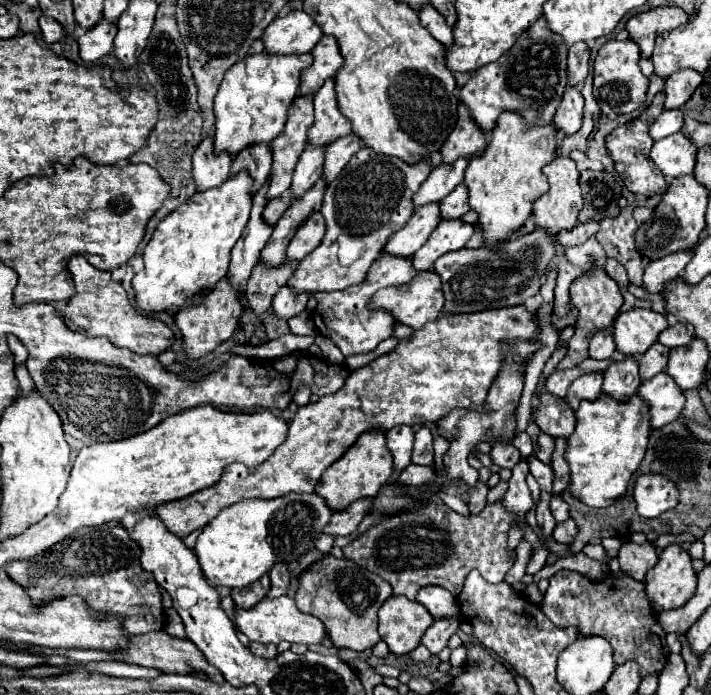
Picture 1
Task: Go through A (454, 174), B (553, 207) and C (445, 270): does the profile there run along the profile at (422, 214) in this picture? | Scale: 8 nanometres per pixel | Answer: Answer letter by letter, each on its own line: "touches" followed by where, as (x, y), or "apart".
A: touches (426, 204)
B: apart
C: apart

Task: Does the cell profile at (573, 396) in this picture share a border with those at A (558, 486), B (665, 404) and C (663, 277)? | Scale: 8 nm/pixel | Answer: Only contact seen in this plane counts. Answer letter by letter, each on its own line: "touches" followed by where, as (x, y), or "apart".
A: touches (567, 463)
B: touches (648, 410)
C: apart

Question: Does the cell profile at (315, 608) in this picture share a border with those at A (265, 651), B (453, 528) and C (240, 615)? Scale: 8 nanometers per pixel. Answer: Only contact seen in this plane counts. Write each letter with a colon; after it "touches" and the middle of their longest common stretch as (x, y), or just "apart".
A: apart
B: touches (370, 572)
C: touches (312, 615)

